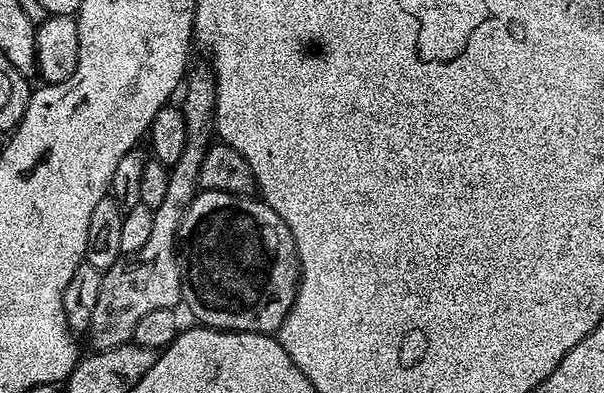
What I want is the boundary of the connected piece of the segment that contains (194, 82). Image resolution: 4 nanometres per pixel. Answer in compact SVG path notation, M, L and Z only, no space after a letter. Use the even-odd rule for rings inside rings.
M208 68L195 69L188 74L183 85L185 98L179 101L187 123L187 143L183 147L183 155L179 155L169 170L165 198L153 211L151 235L147 243L143 243L143 247L139 247L139 251L124 264L115 264L102 272L99 303L95 303L95 312L87 330L87 338L94 350L130 344L139 319L145 318L150 311L177 309L182 304L179 234L185 213L199 192L199 167L203 163L203 155L207 155L209 146L215 141L217 111L217 82L212 72Z

